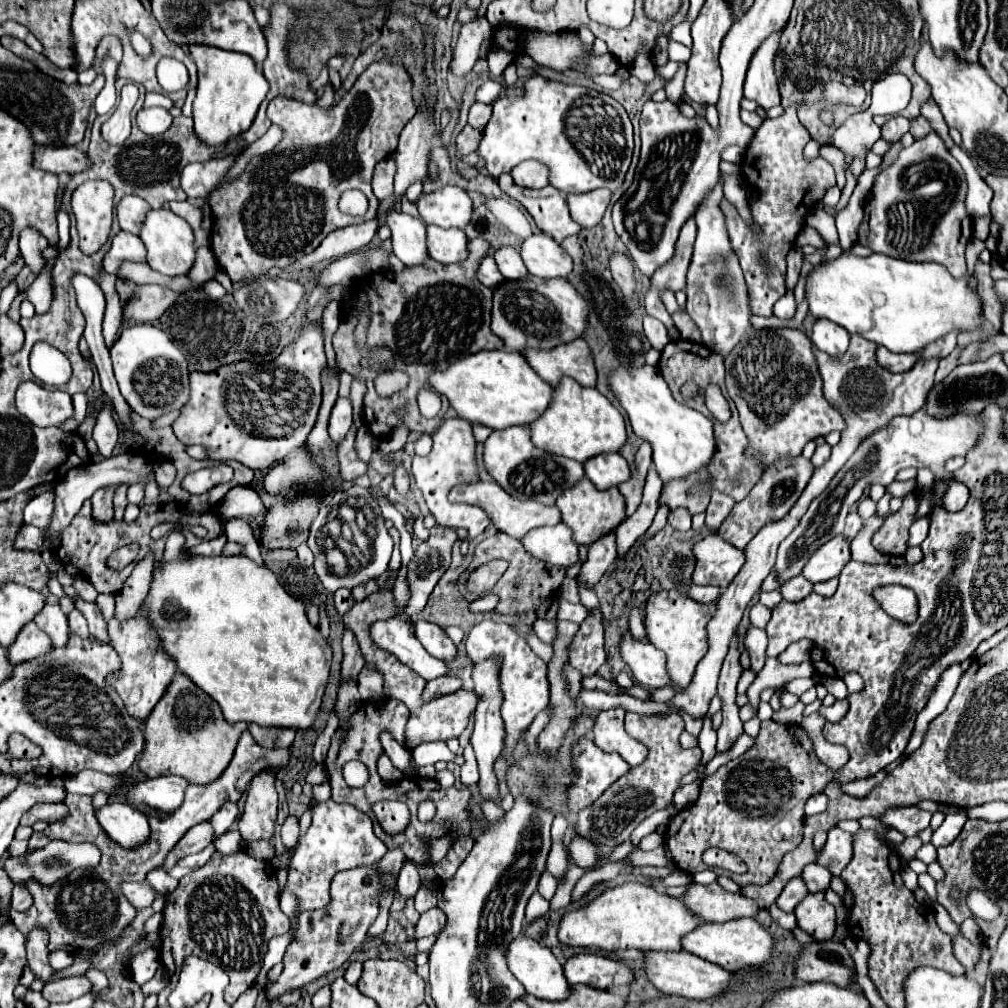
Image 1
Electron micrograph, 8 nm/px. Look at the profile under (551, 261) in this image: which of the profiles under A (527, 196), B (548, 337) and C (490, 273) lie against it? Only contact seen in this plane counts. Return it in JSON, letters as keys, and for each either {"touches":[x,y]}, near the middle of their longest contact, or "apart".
{"A":{"touches":[552,237]},"B":{"touches":[547,278]},"C":"apart"}

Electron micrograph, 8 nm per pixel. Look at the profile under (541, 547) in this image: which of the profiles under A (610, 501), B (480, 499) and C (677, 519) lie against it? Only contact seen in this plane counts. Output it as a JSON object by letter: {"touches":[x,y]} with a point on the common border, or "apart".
{"A":{"touches":[571,533]},"B":{"touches":[538,527]},"C":"apart"}

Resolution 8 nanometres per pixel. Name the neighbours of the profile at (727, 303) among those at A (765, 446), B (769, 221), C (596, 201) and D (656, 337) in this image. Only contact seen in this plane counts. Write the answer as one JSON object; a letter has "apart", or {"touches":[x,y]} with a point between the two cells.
{"A":{"touches":[738,342]},"B":{"touches":[736,254]},"C":"apart","D":"apart"}

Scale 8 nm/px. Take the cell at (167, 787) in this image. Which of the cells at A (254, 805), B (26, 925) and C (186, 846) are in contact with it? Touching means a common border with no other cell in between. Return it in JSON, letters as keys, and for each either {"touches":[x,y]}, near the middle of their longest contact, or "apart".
{"A":"apart","B":{"touches":[183,800]},"C":"apart"}

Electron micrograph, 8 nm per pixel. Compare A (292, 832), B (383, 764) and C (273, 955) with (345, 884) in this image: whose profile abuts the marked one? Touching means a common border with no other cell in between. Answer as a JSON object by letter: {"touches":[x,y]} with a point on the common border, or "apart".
{"A":"apart","B":"apart","C":{"touches":[286,949]}}

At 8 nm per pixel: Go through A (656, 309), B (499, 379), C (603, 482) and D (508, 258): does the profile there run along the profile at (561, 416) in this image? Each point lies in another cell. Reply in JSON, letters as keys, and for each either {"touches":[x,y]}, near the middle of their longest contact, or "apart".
{"A":"apart","B":{"touches":[546,409]},"C":{"touches":[601,454]},"D":"apart"}

